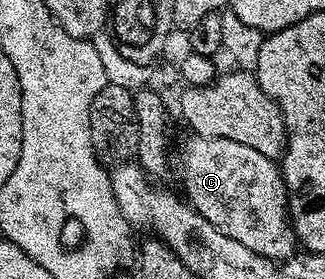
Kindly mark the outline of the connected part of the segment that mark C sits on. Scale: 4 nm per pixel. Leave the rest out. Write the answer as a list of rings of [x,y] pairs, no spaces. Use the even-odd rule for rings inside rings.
[[[191,134],[189,138],[182,147],[182,187],[186,190],[185,202],[195,207],[204,221],[216,225],[220,233],[232,237],[232,241],[240,241],[240,245],[248,245],[252,253],[260,253],[260,257],[275,261],[291,259],[296,253],[296,240],[294,231],[290,228],[288,192],[279,164],[264,157],[264,153],[256,153],[252,145],[240,145],[240,141],[205,139],[202,135],[195,134]]]

